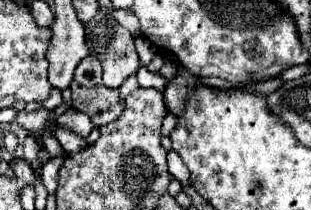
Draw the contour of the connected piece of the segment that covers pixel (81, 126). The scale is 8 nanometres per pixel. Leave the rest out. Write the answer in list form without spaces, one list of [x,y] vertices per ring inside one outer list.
[[[70,108],[68,112],[64,112],[56,122],[62,124],[62,126],[66,126],[66,128],[70,128],[70,130],[74,130],[82,138],[86,138],[92,132],[92,128],[94,128],[92,120],[86,114],[74,110],[74,108]]]

